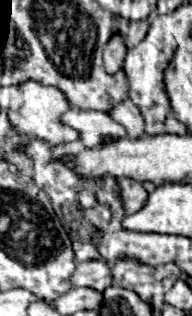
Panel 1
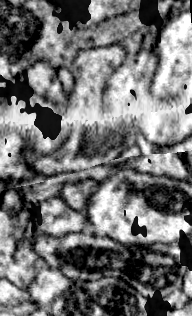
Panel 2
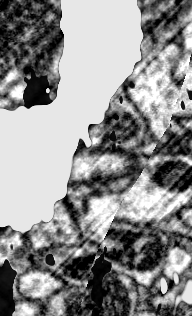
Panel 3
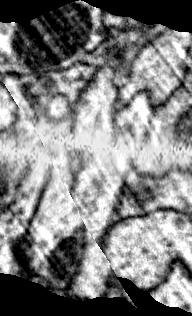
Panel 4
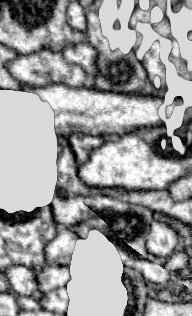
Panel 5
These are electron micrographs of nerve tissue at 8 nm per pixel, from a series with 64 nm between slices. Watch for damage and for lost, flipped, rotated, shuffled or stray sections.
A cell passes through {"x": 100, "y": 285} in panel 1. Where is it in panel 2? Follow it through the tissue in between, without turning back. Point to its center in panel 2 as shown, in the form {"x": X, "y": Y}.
{"x": 46, "y": 288}

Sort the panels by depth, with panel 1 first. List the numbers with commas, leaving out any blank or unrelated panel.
1, 4, 5, 3, 2

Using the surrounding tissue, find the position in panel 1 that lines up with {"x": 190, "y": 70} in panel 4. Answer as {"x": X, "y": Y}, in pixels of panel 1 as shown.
{"x": 17, "y": 80}

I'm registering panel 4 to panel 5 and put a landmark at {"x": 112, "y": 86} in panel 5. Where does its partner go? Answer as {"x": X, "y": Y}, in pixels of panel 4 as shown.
{"x": 125, "y": 179}

